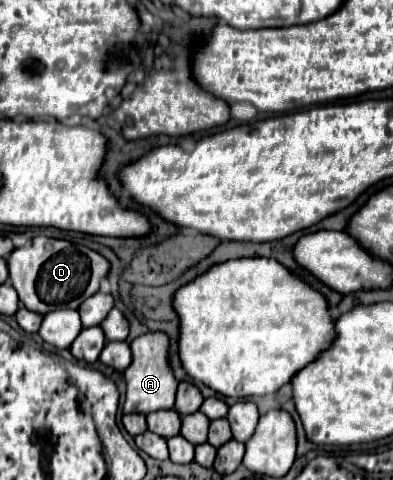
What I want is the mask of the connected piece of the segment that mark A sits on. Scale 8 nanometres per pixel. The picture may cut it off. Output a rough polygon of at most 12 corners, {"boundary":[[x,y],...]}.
{"boundary":[[170,337],[132,343],[124,413],[172,409],[178,379]]}

